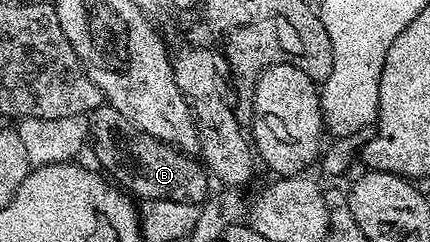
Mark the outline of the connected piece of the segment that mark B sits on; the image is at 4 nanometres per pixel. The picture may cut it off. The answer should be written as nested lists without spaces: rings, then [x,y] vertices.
[[[107,106],[95,108],[88,113],[86,119],[90,152],[92,148],[97,162],[101,164],[99,167],[133,197],[141,201],[173,200],[199,205],[209,195],[209,173],[197,159],[192,160],[194,158],[191,155],[155,140],[150,134],[140,132],[113,108]]]

